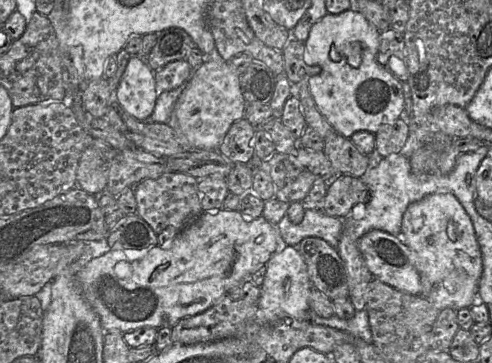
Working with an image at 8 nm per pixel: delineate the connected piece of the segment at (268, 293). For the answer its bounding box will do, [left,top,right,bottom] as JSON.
[255,245,312,325]

